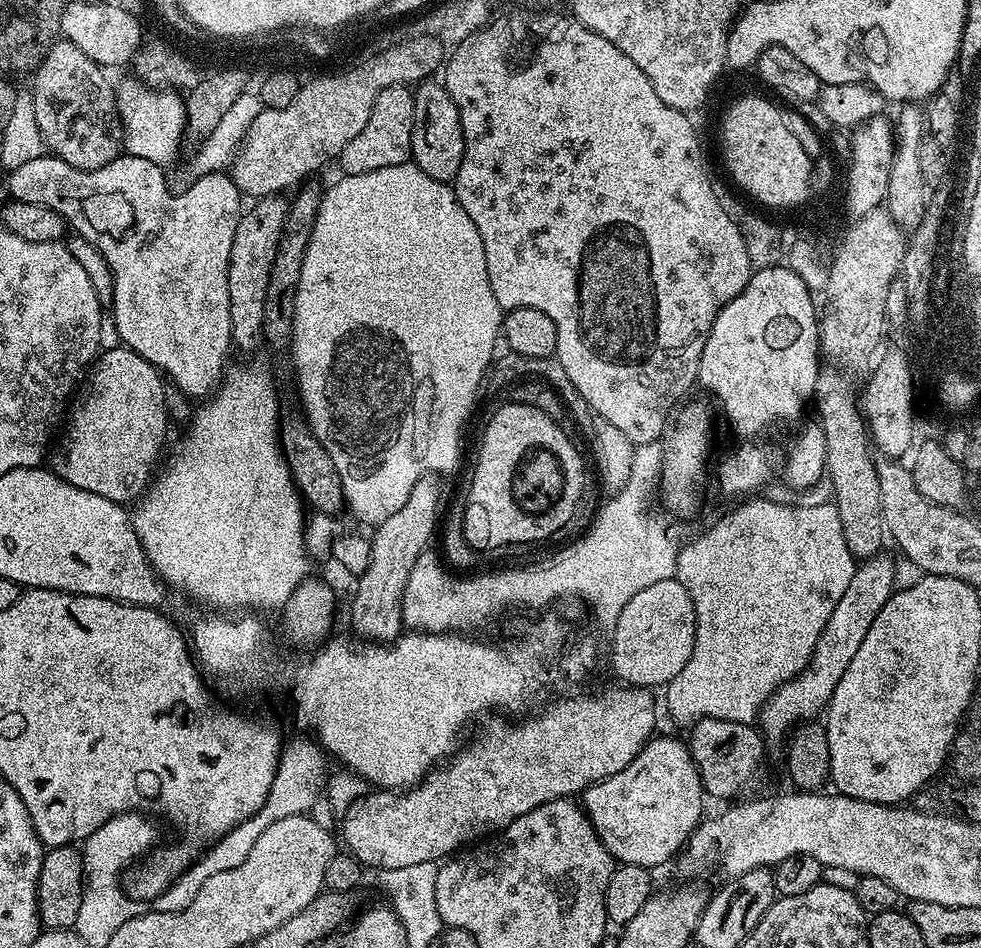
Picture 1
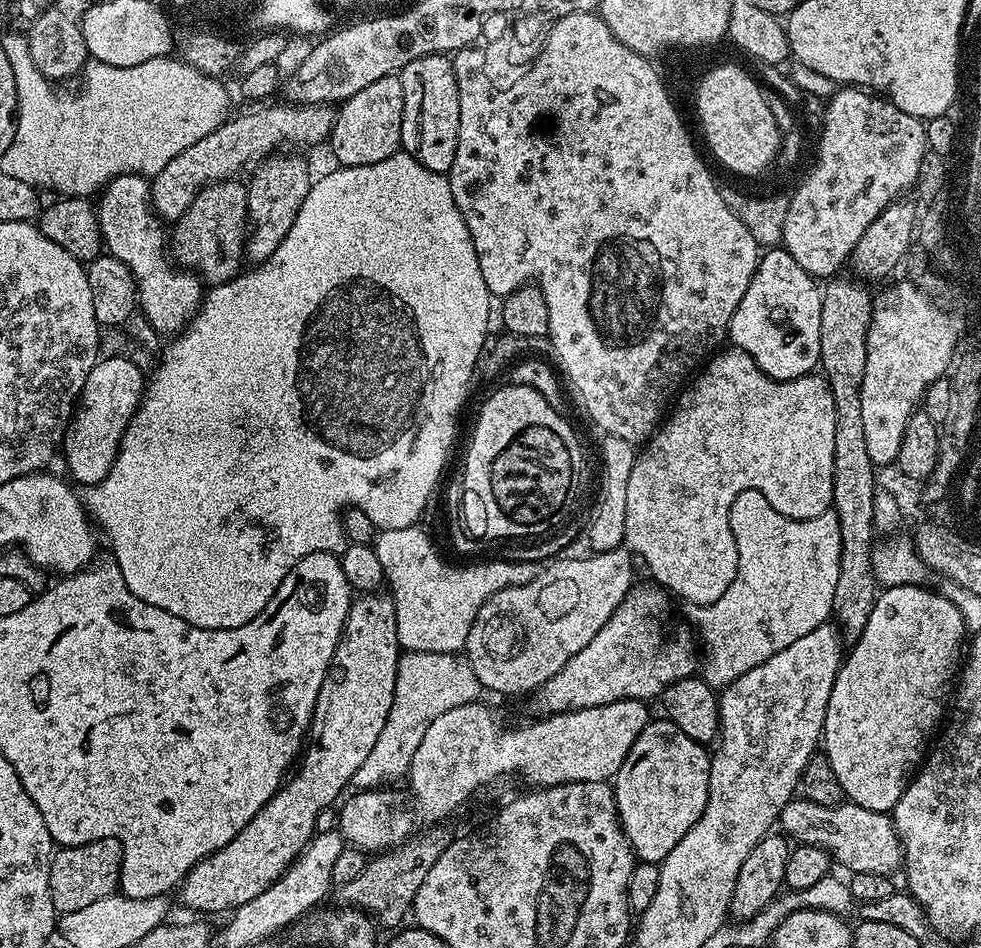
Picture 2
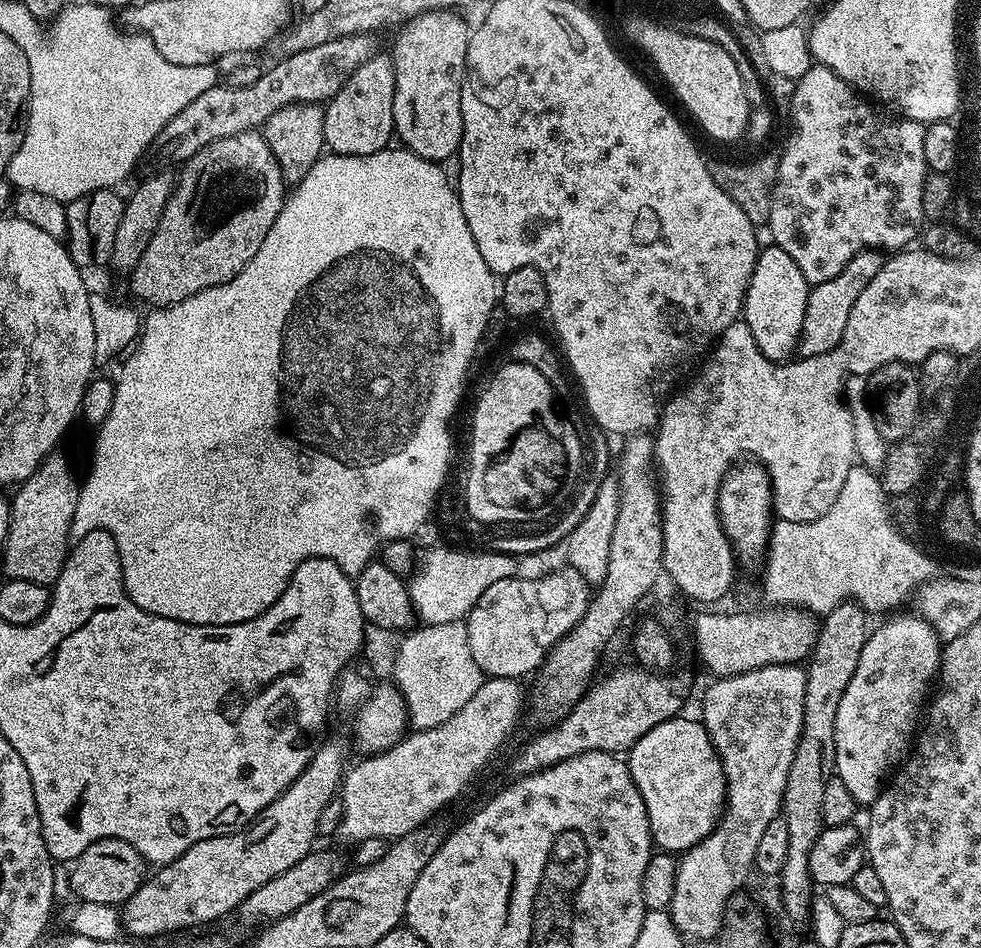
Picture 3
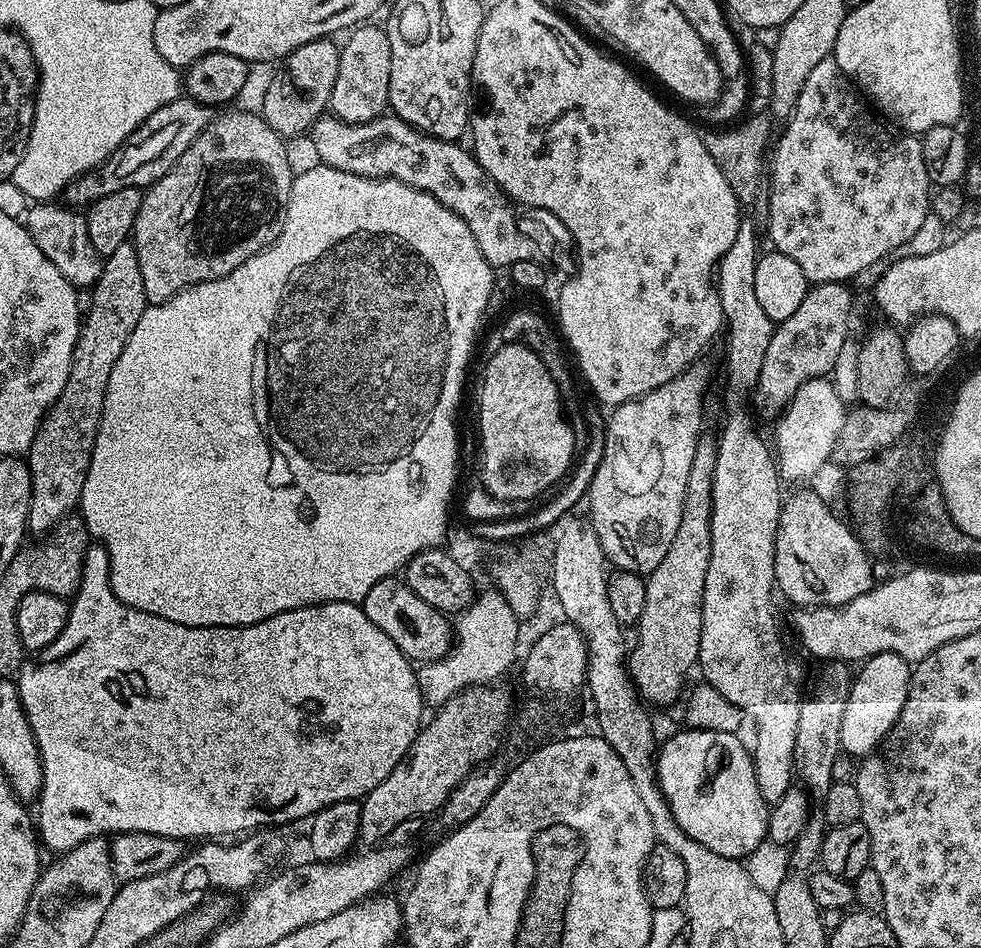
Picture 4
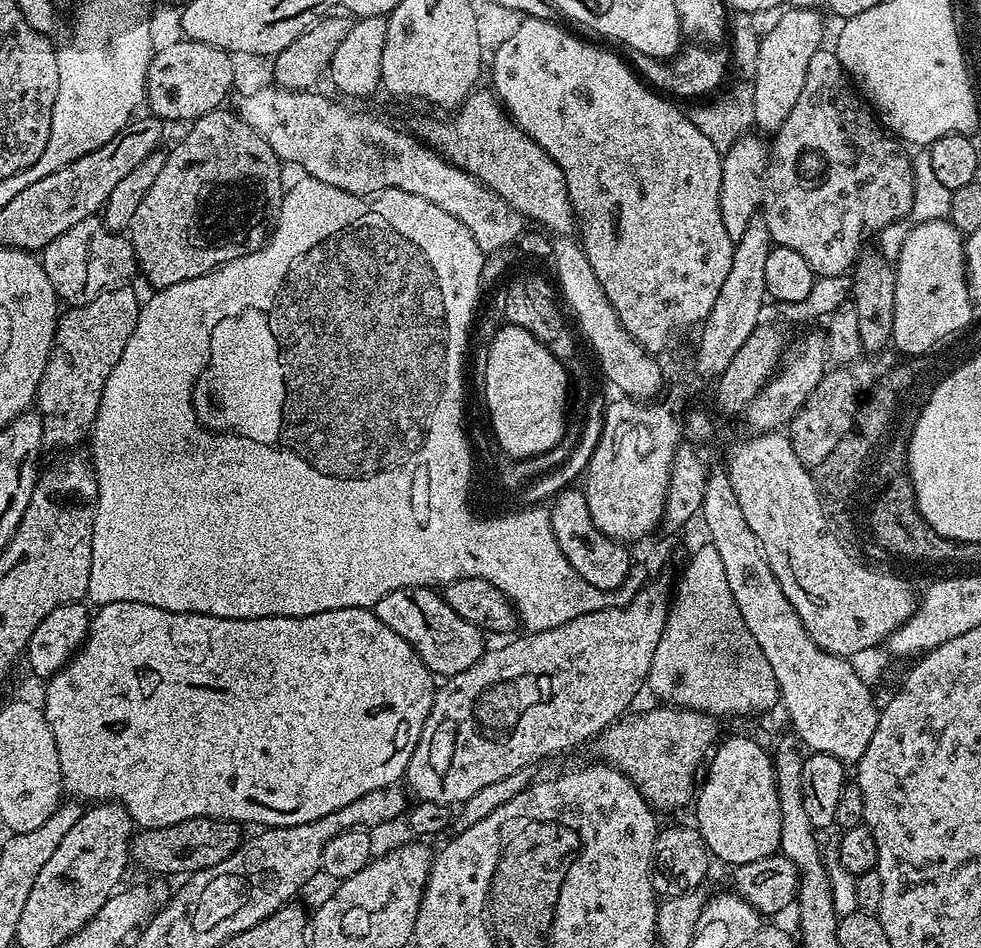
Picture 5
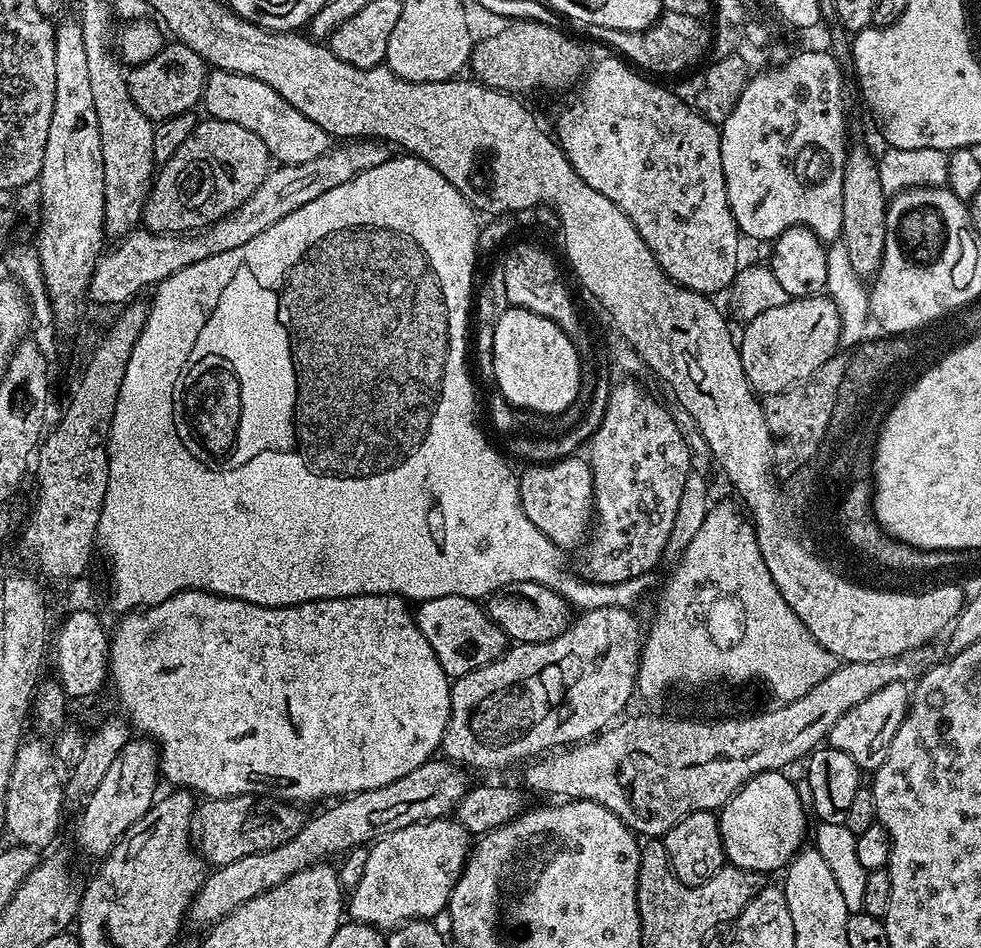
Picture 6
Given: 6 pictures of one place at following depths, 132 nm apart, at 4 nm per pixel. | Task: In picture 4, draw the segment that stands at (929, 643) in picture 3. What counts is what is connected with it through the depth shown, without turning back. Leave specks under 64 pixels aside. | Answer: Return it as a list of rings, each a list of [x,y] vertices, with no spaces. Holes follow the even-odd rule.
[[[878,654],[859,665],[860,673],[855,673],[852,686],[848,689],[846,710],[842,714],[841,749],[845,753],[863,758],[872,755],[894,726],[902,706],[906,706],[906,694],[912,681],[909,661],[898,654]]]

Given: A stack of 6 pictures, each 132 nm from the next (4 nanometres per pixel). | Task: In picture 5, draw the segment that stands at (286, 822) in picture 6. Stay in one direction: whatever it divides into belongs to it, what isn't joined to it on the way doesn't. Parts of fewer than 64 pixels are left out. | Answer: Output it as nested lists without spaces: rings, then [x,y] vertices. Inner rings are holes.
[[[190,818],[174,826],[140,828],[132,838],[130,860],[135,867],[137,864],[138,867],[145,868],[148,874],[160,878],[184,878],[198,870],[218,866],[218,862],[230,858],[230,854],[234,854],[242,843],[240,832],[241,825],[214,818]]]

